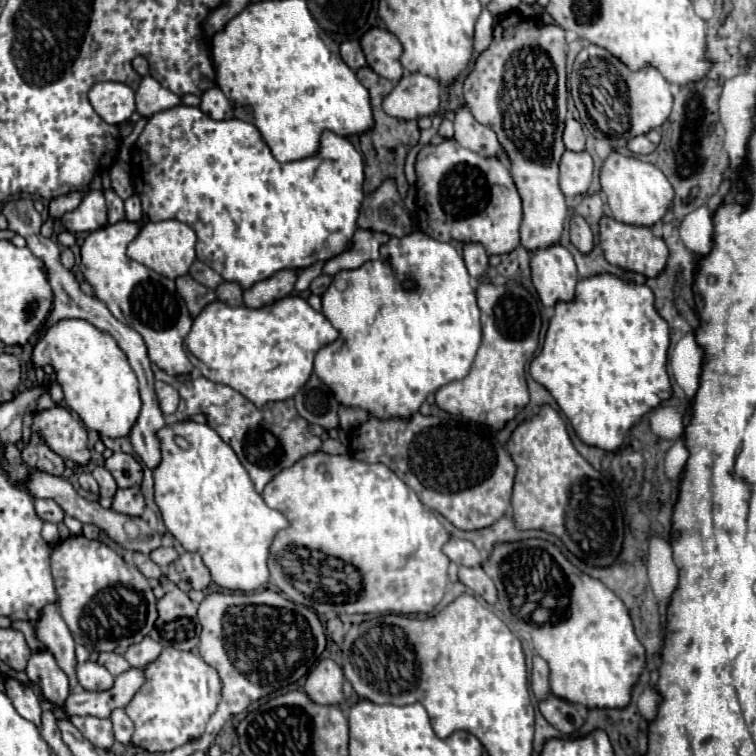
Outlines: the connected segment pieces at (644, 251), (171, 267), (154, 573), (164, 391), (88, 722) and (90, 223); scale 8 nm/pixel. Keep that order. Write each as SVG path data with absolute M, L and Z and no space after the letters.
M602 217L600 245L602 245L606 261L612 265L618 265L624 271L640 273L644 277L658 277L666 267L668 247L662 239L656 239L648 227L632 227L632 225L624 225L624 223L610 219L610 217Z
M158 221L142 227L140 235L128 245L128 257L166 275L168 279L178 279L188 273L190 265L196 261L196 233L192 227L180 221Z
M134 553L134 565L142 571L142 575L146 579L156 579L160 581L162 579L162 569L148 557L148 555L142 555L142 553Z
M156 381L156 397L158 397L160 409L164 411L164 415L176 413L178 403L180 403L180 395L172 385L168 385L164 381Z
M68 717L70 723L86 737L92 745L102 749L110 749L114 743L112 735L112 723L110 719L98 719L98 717Z
M88 191L88 195L74 211L62 215L62 225L70 233L84 233L106 227L108 215L106 215L106 201L102 191Z

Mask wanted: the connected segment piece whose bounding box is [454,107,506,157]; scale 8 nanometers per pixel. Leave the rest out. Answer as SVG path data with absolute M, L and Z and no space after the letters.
M468 107L458 109L456 119L454 119L454 131L456 131L454 139L462 147L466 147L466 149L470 149L470 151L474 151L474 153L478 153L482 157L506 155L504 147L498 143L498 137L494 135L494 131L490 127L486 127L486 125L480 125L472 117Z

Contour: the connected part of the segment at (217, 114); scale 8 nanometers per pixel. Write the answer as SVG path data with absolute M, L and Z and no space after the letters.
M212 87L212 89L208 89L208 91L202 95L200 109L202 109L206 115L210 115L212 119L216 119L216 121L232 119L232 117L234 117L234 111L232 111L230 101L224 97L224 93L222 93L218 87Z

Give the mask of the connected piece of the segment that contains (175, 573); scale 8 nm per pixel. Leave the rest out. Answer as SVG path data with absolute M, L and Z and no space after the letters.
M184 553L178 561L174 561L166 569L166 577L170 577L186 593L192 589L206 589L210 583L210 573L196 553Z

